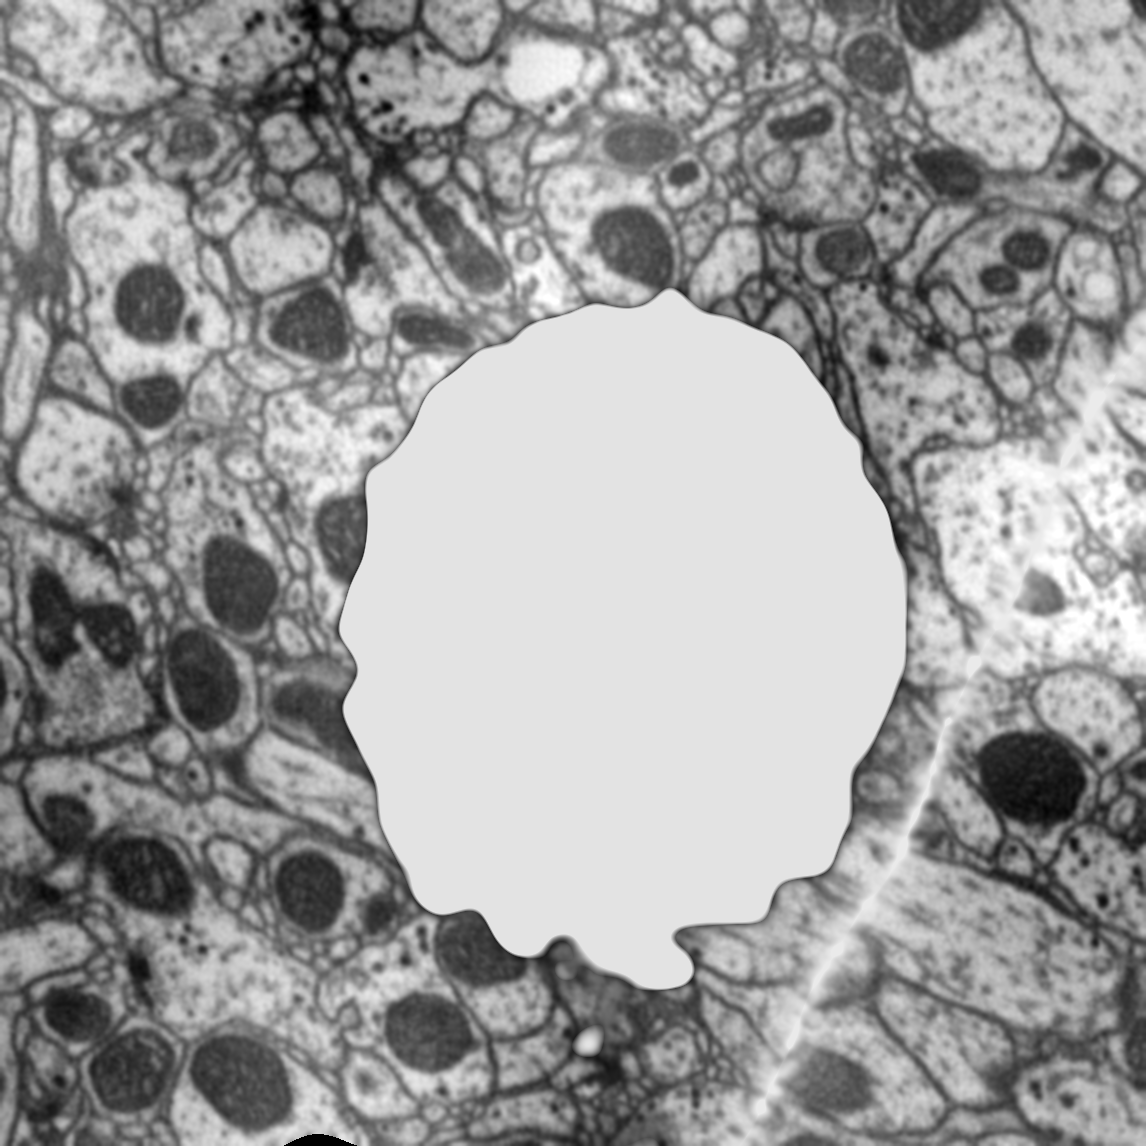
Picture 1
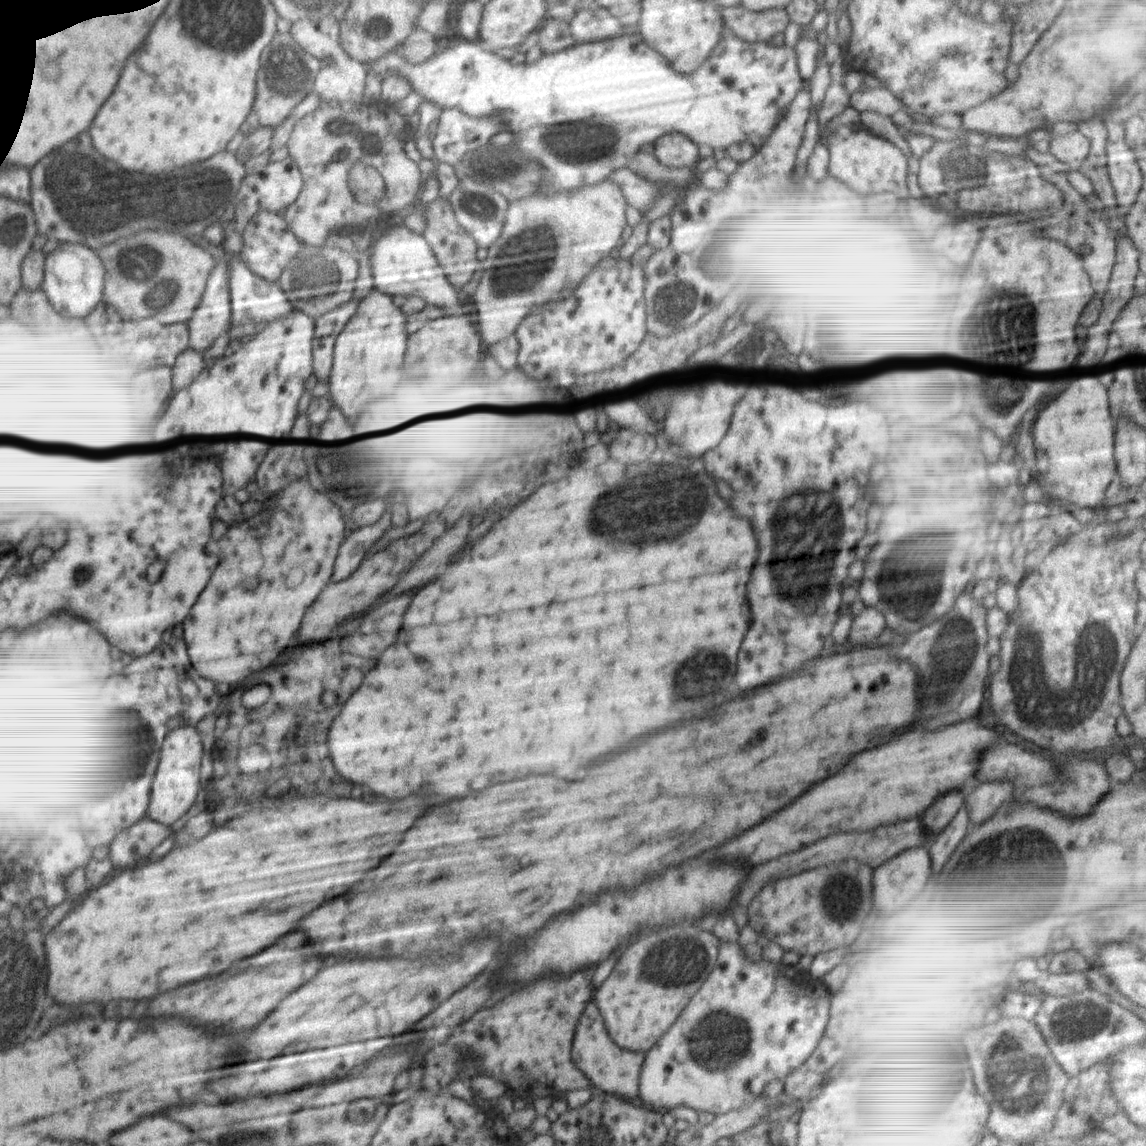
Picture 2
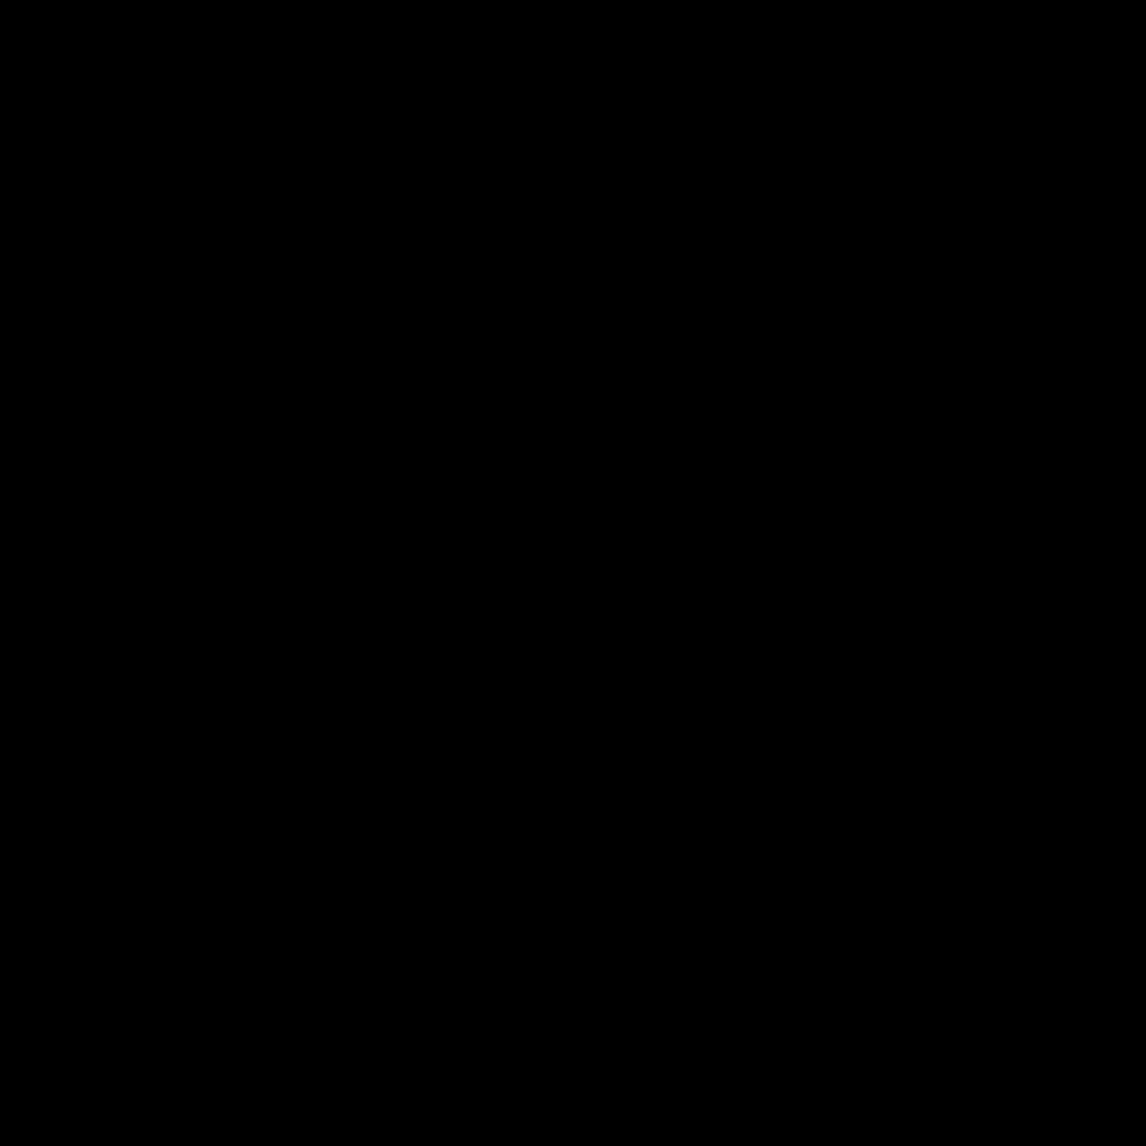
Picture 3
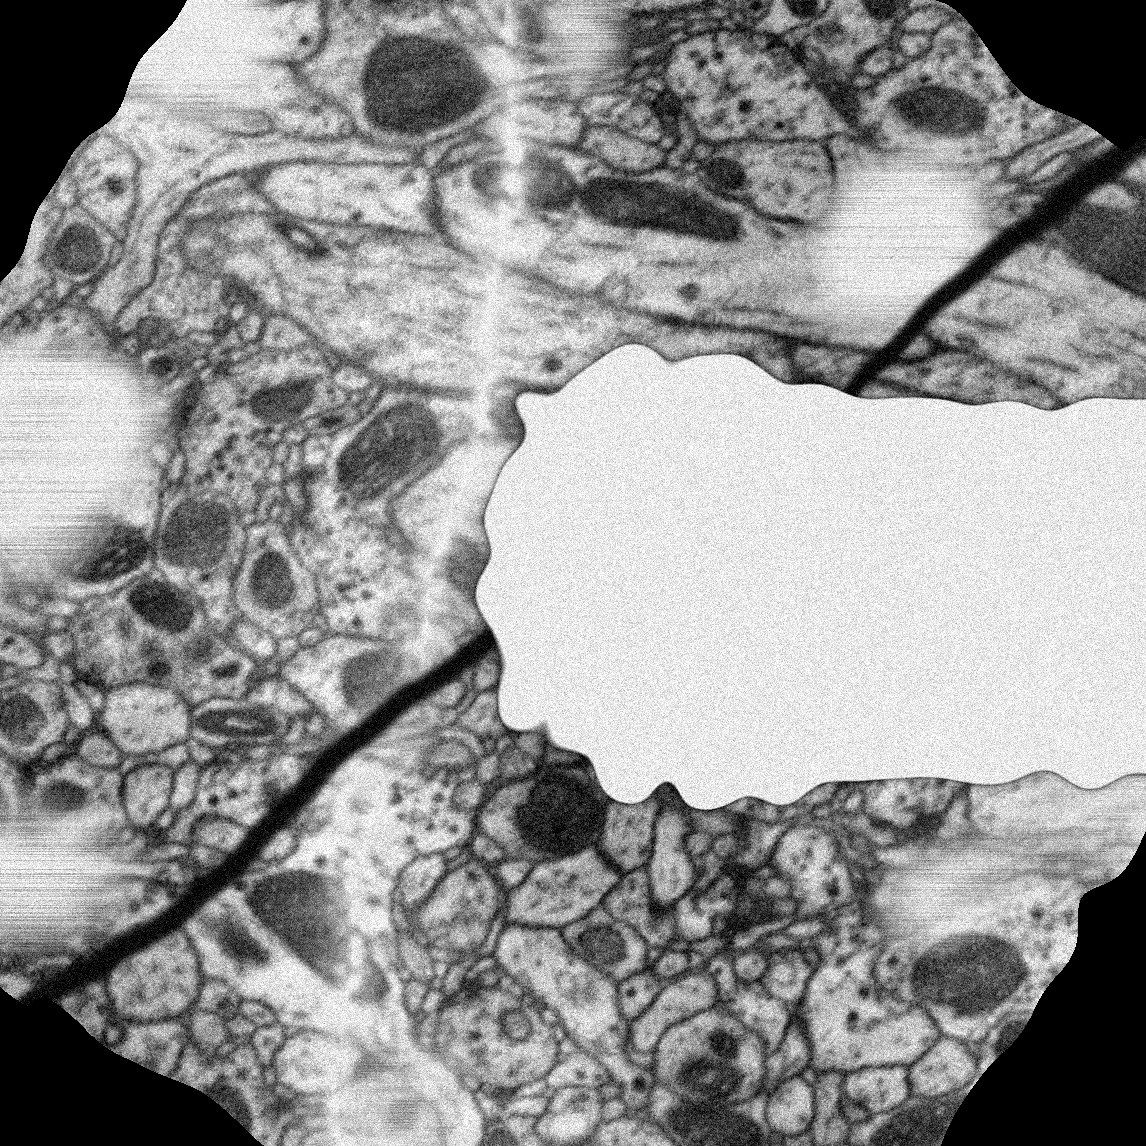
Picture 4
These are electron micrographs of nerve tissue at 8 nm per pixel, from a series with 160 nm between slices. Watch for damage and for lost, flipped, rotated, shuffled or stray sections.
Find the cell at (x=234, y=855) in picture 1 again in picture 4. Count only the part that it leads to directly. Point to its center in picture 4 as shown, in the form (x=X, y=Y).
(x=551, y=121)

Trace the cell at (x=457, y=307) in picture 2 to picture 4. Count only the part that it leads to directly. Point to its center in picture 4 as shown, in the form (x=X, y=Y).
(x=587, y=998)

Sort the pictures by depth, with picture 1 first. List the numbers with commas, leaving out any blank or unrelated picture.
1, 2, 4

